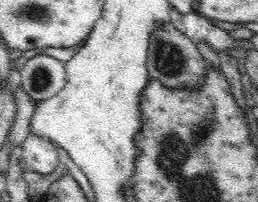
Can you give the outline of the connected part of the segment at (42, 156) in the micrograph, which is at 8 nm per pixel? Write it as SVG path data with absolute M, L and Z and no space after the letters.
M30 137L22 147L22 157L31 171L48 175L57 173L60 162L54 144L37 137Z

